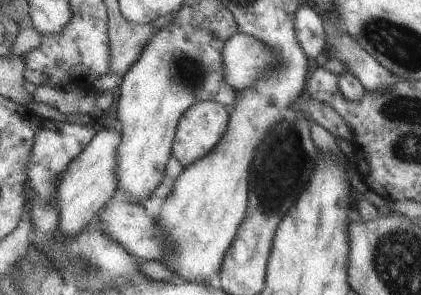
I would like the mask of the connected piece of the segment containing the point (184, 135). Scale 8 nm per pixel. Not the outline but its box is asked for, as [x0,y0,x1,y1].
[170,101,229,167]

